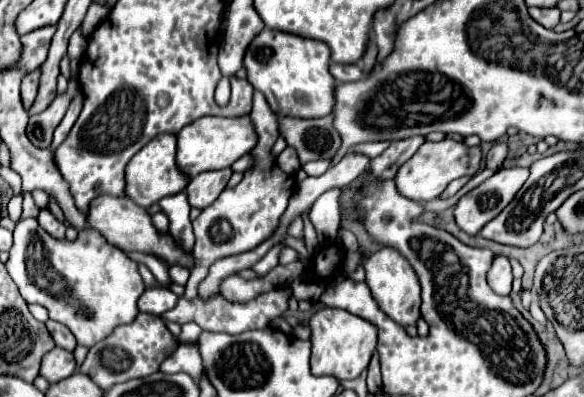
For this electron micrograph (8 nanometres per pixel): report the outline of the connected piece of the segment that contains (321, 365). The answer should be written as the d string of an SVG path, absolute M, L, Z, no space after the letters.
M321 309L311 317L311 343L313 343L313 355L311 355L311 369L317 375L333 375L339 381L341 379L355 379L363 369L367 369L373 353L377 351L377 325L373 325L367 319L361 319L349 311L341 309Z

